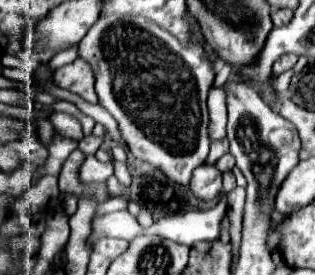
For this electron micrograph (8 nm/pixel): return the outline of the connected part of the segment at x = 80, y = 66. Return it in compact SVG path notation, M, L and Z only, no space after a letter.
M77 58L75 62L67 64L67 66L61 66L53 72L53 78L55 78L55 84L73 92L73 94L79 94L83 100L91 102L91 104L97 104L99 98L95 94L95 76L93 76L93 68L89 68L89 62L87 60L81 60Z

